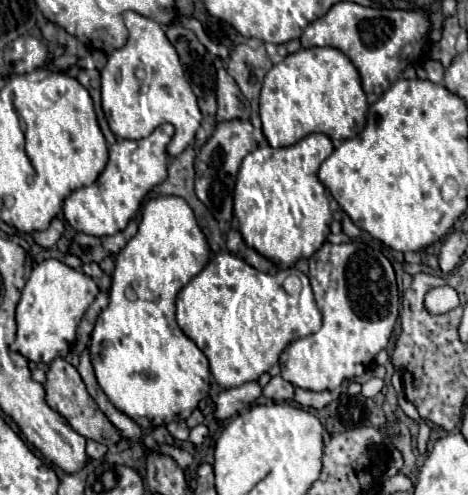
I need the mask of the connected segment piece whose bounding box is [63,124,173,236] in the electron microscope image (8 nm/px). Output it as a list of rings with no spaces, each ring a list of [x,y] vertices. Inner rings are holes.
[[[159,126],[149,138],[117,140],[109,148],[109,162],[97,182],[71,192],[63,202],[65,220],[79,232],[92,236],[111,236],[125,230],[137,214],[145,194],[167,178],[167,144],[173,136],[173,126]]]

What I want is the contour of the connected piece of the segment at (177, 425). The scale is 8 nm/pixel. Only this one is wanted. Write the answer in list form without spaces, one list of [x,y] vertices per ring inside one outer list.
[[[171,422],[171,424],[167,426],[167,430],[169,430],[169,434],[171,434],[175,440],[181,440],[181,442],[189,440],[189,426],[187,426],[185,422]]]

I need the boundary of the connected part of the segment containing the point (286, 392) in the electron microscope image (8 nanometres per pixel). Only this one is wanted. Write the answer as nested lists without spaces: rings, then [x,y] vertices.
[[[275,376],[271,378],[271,382],[263,388],[263,396],[275,400],[275,402],[287,402],[287,400],[293,400],[295,396],[295,386],[285,382],[281,376]]]

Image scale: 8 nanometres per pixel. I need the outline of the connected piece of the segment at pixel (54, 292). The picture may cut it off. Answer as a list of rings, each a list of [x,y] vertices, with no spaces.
[[[53,258],[37,264],[17,304],[17,352],[31,362],[45,364],[55,358],[65,358],[71,350],[71,342],[75,340],[77,324],[85,310],[91,306],[91,302],[97,298],[97,294],[97,284],[83,272],[77,272]]]

